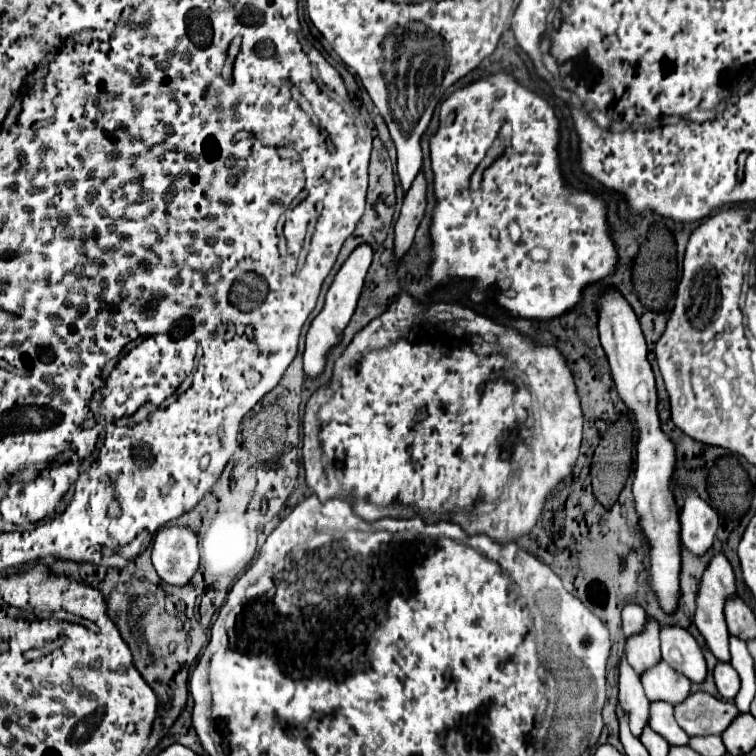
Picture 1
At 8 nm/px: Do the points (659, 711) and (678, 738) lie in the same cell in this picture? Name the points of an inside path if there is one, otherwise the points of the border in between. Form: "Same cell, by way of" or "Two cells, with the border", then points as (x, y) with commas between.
Same cell, by way of (663, 726)

